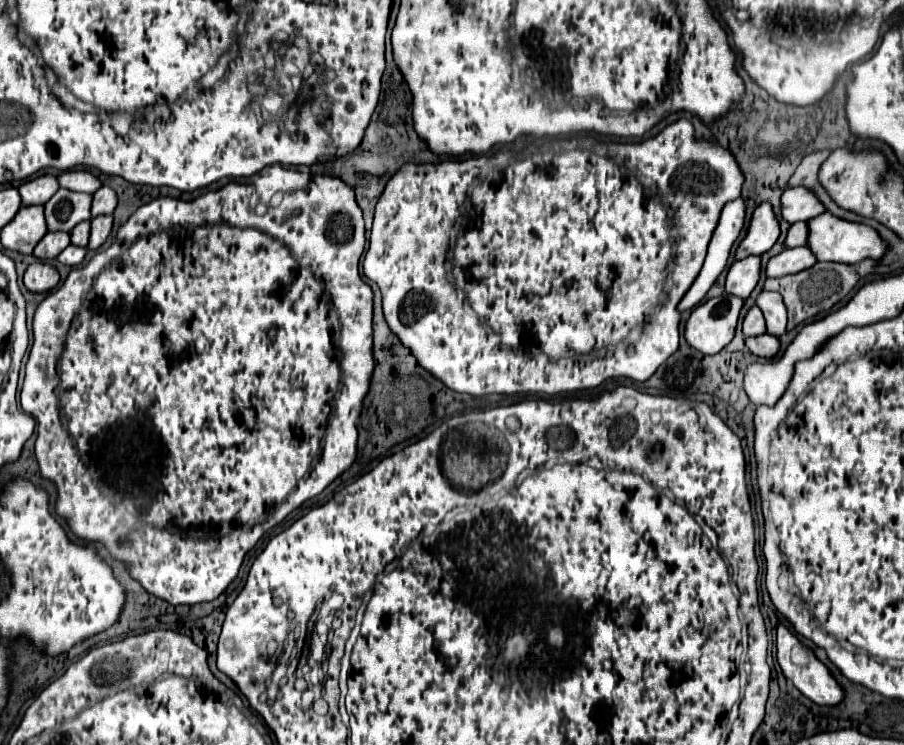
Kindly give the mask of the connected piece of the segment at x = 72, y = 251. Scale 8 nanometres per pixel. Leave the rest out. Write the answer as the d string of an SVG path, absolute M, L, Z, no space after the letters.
M68 246L64 252L58 254L58 260L66 266L78 266L86 256L86 248L80 246Z

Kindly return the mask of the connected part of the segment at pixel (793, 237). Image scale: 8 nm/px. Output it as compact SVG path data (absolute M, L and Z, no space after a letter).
M796 222L796 224L790 226L784 244L786 244L786 248L806 246L806 238L808 238L808 226L806 226L806 222Z

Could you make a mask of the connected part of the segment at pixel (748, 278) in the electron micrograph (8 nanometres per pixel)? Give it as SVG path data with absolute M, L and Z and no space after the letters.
M760 256L734 262L726 274L726 294L746 300L760 278Z

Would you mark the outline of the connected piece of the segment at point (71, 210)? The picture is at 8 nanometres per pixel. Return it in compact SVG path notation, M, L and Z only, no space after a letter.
M60 188L46 204L44 216L50 232L70 232L78 222L90 218L90 194Z

